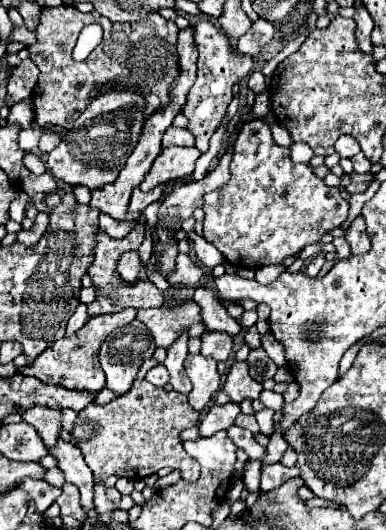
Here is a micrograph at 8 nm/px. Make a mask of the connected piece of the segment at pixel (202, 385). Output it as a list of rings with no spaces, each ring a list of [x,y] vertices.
[[[190,353],[184,359],[184,367],[194,385],[194,389],[188,393],[188,401],[196,411],[204,411],[212,403],[214,393],[220,389],[220,375],[216,371],[216,361],[200,353]]]

